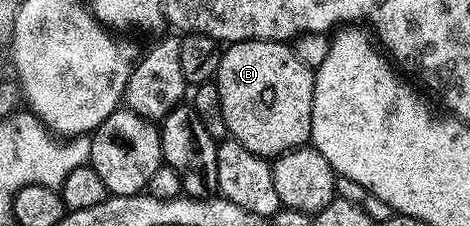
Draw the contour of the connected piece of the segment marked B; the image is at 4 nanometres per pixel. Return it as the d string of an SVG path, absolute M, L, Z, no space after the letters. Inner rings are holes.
M237 41L228 44L222 50L219 69L213 80L221 95L221 111L225 115L228 134L258 157L274 159L310 142L315 74L309 66L301 63L301 59L297 59L290 44L281 41Z

